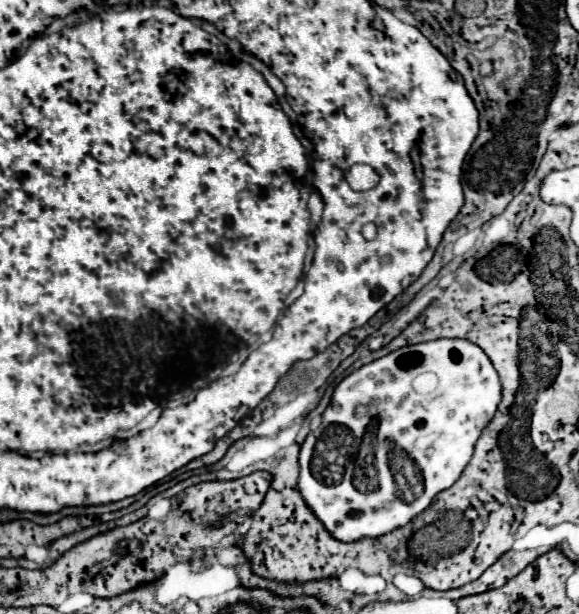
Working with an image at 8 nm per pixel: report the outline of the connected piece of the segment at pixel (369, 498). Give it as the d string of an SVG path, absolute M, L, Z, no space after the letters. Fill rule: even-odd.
M435 339L435 341L427 341L427 343L417 343L417 345L401 347L401 349L393 351L393 353L389 353L389 355L377 359L377 361L373 361L369 365L363 365L361 369L353 371L351 375L347 375L335 387L331 403L323 411L323 423L321 423L321 427L317 431L311 431L307 435L303 447L301 447L301 453L299 453L299 465L301 465L299 491L301 491L303 499L305 499L305 503L315 513L315 517L339 541L357 541L361 537L379 537L379 535L389 533L389 531L393 531L397 527L403 527L415 515L425 511L439 491L451 487L459 479L459 475L463 473L465 465L469 463L469 459L473 455L475 441L479 439L481 431L489 425L491 417L497 411L499 401L501 401L499 375L497 375L495 367L491 365L489 357L475 343L465 341L465 339Z

